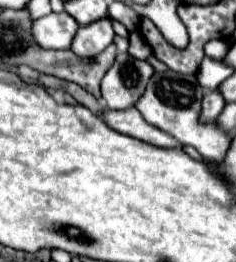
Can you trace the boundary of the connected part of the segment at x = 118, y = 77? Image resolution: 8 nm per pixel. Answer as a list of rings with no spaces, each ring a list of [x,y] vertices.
[[[117,53],[113,67],[101,81],[105,105],[109,109],[133,107],[145,91],[149,75],[153,75],[153,67],[147,61],[133,59],[129,53]]]

